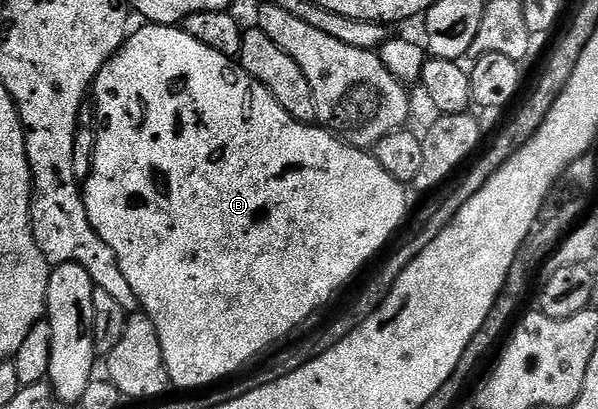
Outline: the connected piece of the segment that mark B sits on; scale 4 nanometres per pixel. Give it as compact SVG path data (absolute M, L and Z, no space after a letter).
M152 23L142 25L142 28L135 35L133 32L126 42L122 44L121 49L103 65L100 73L94 78L92 103L93 99L94 107L98 110L96 119L100 126L97 128L94 140L94 164L90 170L90 176L87 177L82 187L82 200L86 206L88 221L92 225L92 229L96 229L96 233L104 241L104 245L108 245L108 249L112 249L112 253L116 253L116 261L120 265L120 273L124 273L124 278L128 280L128 285L132 285L132 293L136 293L139 308L156 325L156 333L160 333L160 349L164 349L164 365L168 369L170 382L175 388L206 387L209 383L216 382L217 379L226 379L233 371L240 370L249 359L256 358L269 343L278 343L285 335L292 334L313 311L320 310L393 237L394 230L401 225L402 218L406 215L407 188L403 184L398 183L396 177L388 177L388 173L384 173L384 169L380 169L380 161L376 161L373 153L344 142L333 131L328 131L321 125L301 123L299 119L293 119L278 104L276 97L272 97L272 93L268 93L268 89L264 89L264 85L260 85L260 81L256 81L251 77L235 60L224 57L224 53L216 53L216 49L208 49L208 45L196 41L196 37L188 37L188 33L182 30L181 26Z

